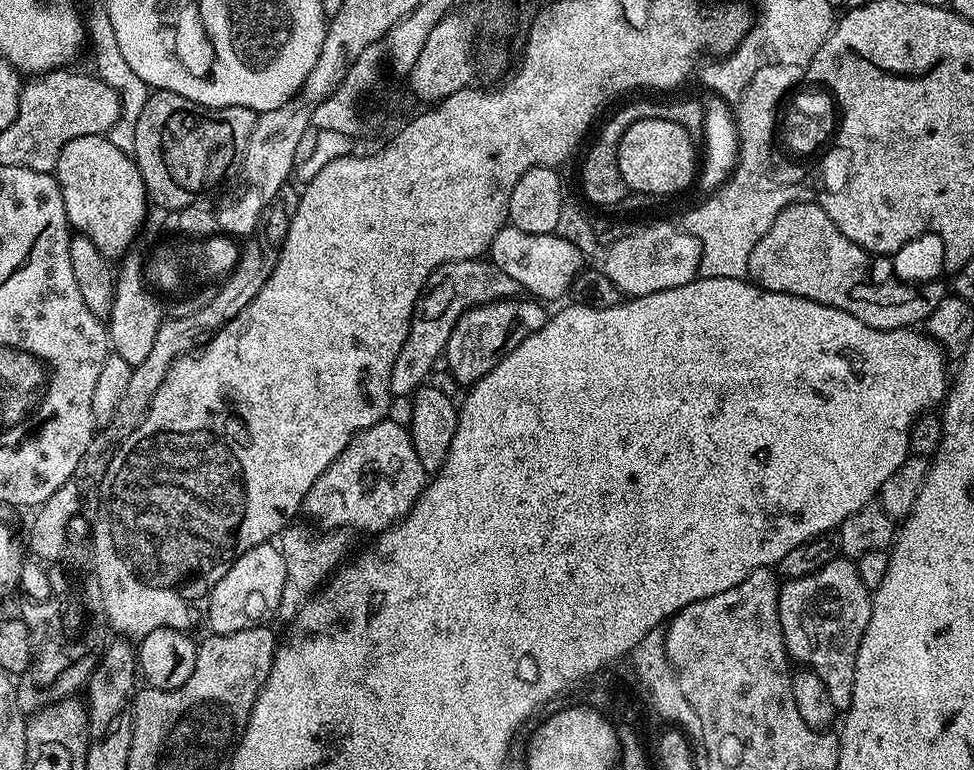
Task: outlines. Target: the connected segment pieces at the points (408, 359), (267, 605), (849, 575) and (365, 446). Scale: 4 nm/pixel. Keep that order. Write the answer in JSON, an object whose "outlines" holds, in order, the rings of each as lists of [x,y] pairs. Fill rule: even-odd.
{"outlines":[[[[488,258],[452,260],[435,268],[428,279],[426,291],[417,303],[416,313],[412,315],[406,342],[402,342],[402,350],[398,350],[398,358],[394,358],[394,366],[390,370],[393,397],[411,397],[427,381],[424,379],[431,374],[436,359],[439,361],[443,357],[444,347],[450,342],[450,330],[454,330],[463,312],[495,300],[517,299],[521,292],[520,284]]],[[[275,543],[259,544],[246,550],[222,574],[222,578],[206,597],[206,624],[218,636],[257,627],[267,612],[280,605],[282,586],[286,582],[286,562]]],[[[837,558],[822,566],[822,570],[806,574],[806,578],[784,580],[780,585],[778,608],[788,655],[797,665],[810,669],[822,678],[822,682],[826,682],[826,690],[830,690],[830,698],[840,714],[848,711],[854,698],[854,670],[866,626],[870,626],[872,598],[873,593],[862,582],[855,563],[848,558]]],[[[385,418],[353,436],[346,450],[342,450],[342,454],[338,454],[338,458],[334,458],[332,465],[320,475],[318,482],[310,486],[302,508],[305,513],[308,511],[310,519],[317,520],[324,527],[321,529],[361,528],[364,532],[379,534],[385,528],[393,527],[415,506],[425,483],[426,473],[412,445],[409,429],[395,424],[392,418]]]]}

